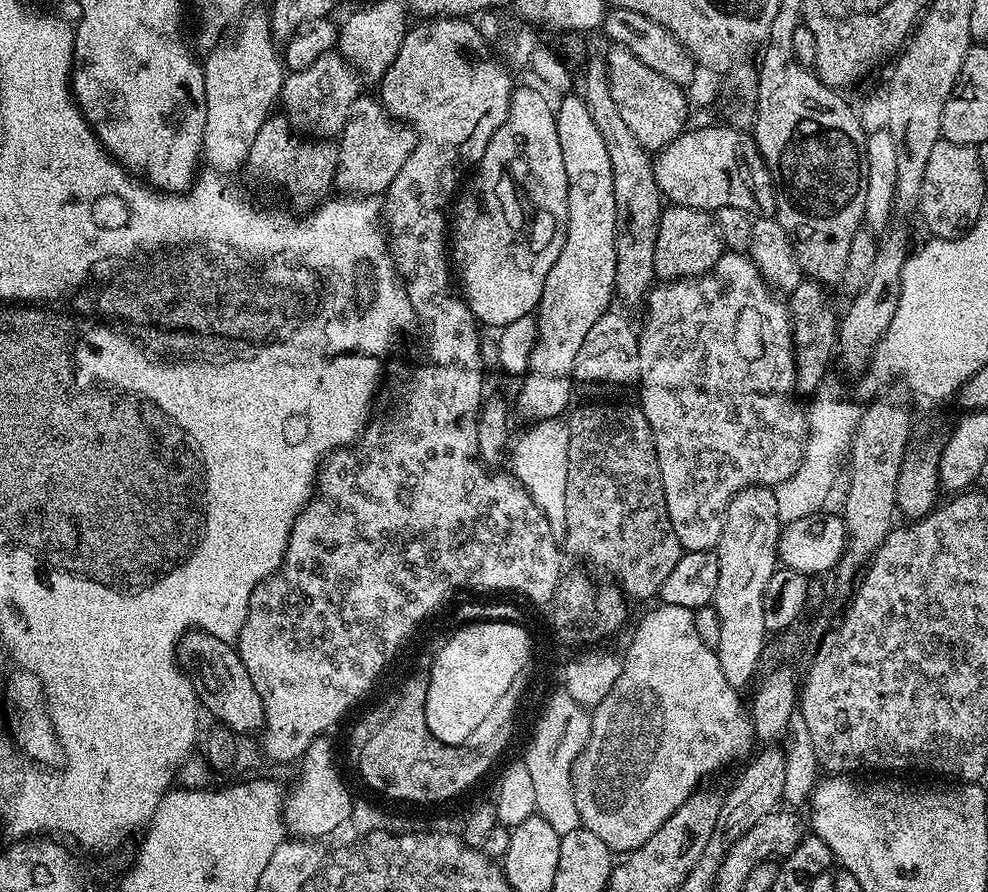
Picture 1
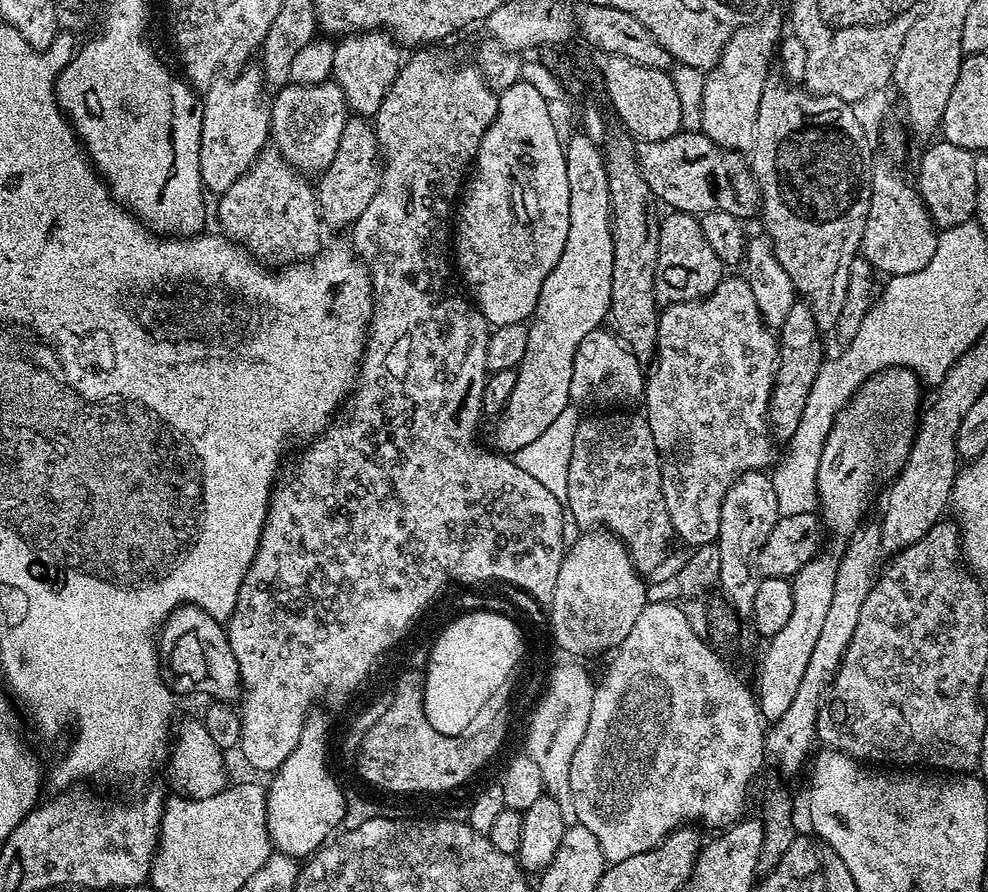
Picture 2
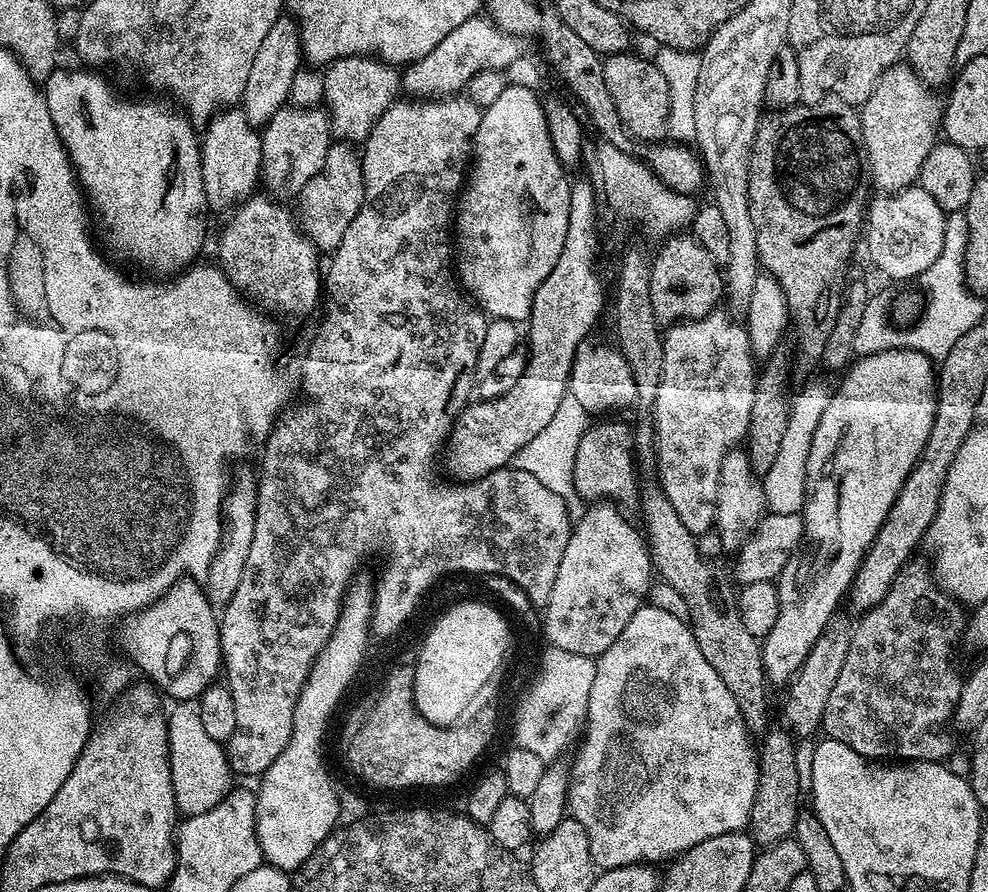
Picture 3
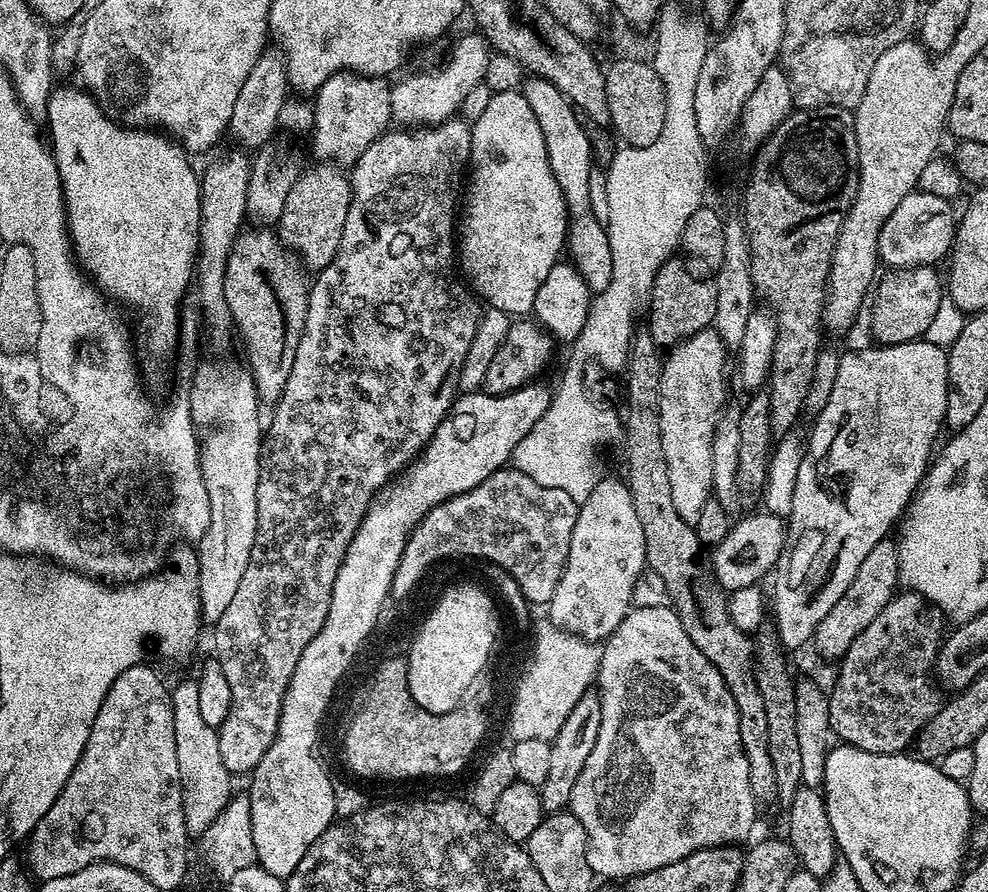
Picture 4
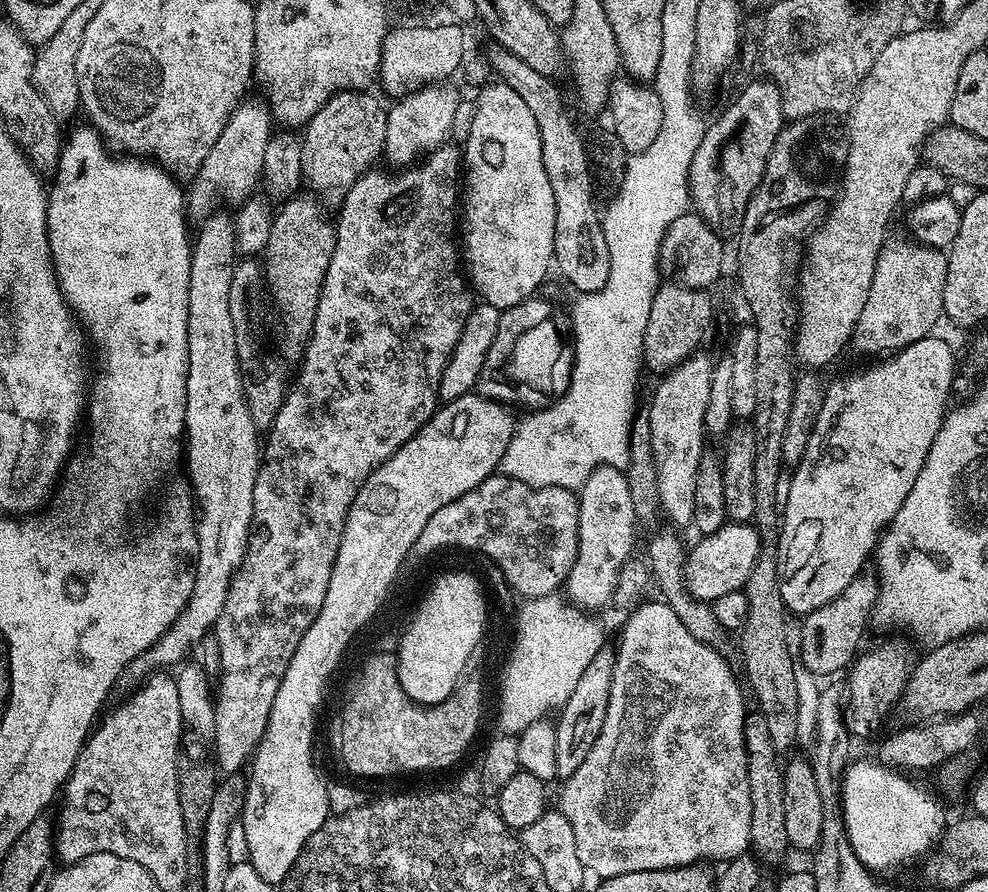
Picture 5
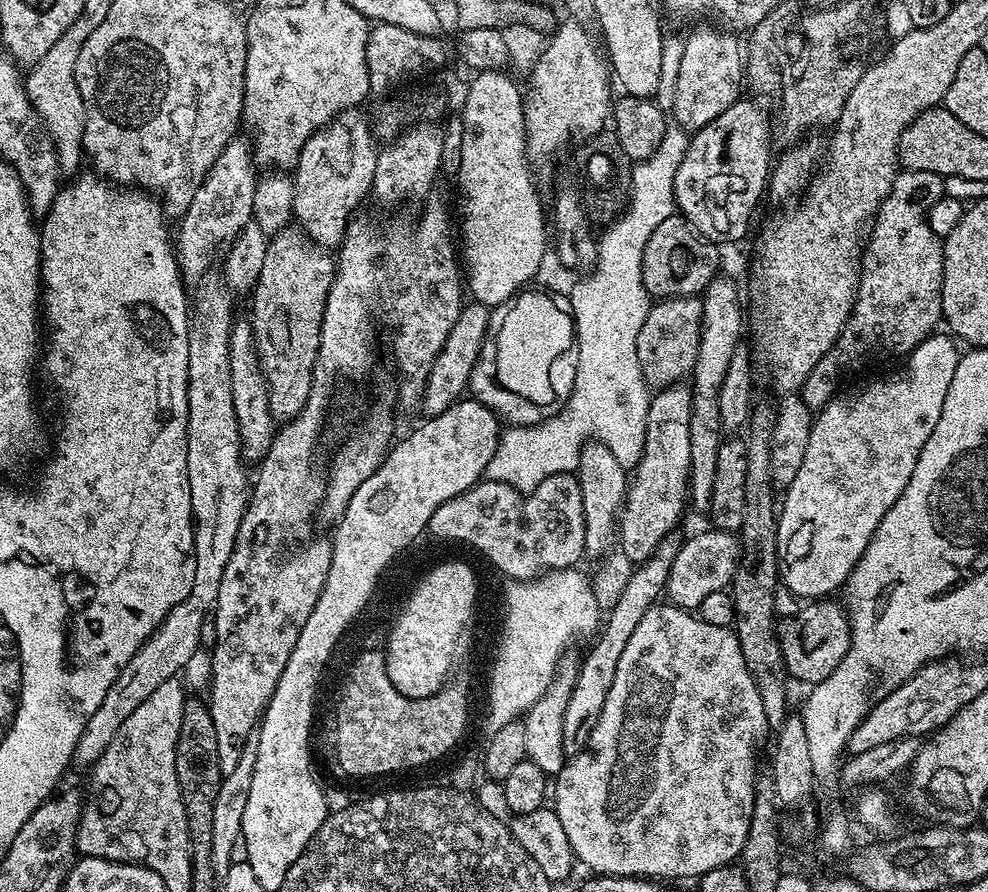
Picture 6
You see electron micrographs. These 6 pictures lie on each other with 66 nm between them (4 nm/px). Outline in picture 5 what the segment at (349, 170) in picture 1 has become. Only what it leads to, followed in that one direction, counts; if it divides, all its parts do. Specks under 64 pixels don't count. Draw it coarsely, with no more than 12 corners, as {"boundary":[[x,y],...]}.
{"boundary":[[312,194],[272,217],[262,272],[284,352],[312,332],[336,225]]}

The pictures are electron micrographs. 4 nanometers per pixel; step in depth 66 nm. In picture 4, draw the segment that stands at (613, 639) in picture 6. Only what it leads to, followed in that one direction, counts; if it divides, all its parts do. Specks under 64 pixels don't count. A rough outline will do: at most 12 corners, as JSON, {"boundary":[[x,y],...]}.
{"boundary":[[595,691],[578,698],[552,749],[545,813],[571,805],[574,782],[602,727]]}

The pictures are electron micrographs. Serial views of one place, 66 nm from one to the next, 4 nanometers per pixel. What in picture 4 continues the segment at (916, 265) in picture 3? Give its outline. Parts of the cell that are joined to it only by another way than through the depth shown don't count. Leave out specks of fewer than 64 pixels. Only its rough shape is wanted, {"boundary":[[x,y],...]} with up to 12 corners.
{"boundary":[[906,194],[886,218],[889,269],[939,265],[957,213],[938,194]]}

